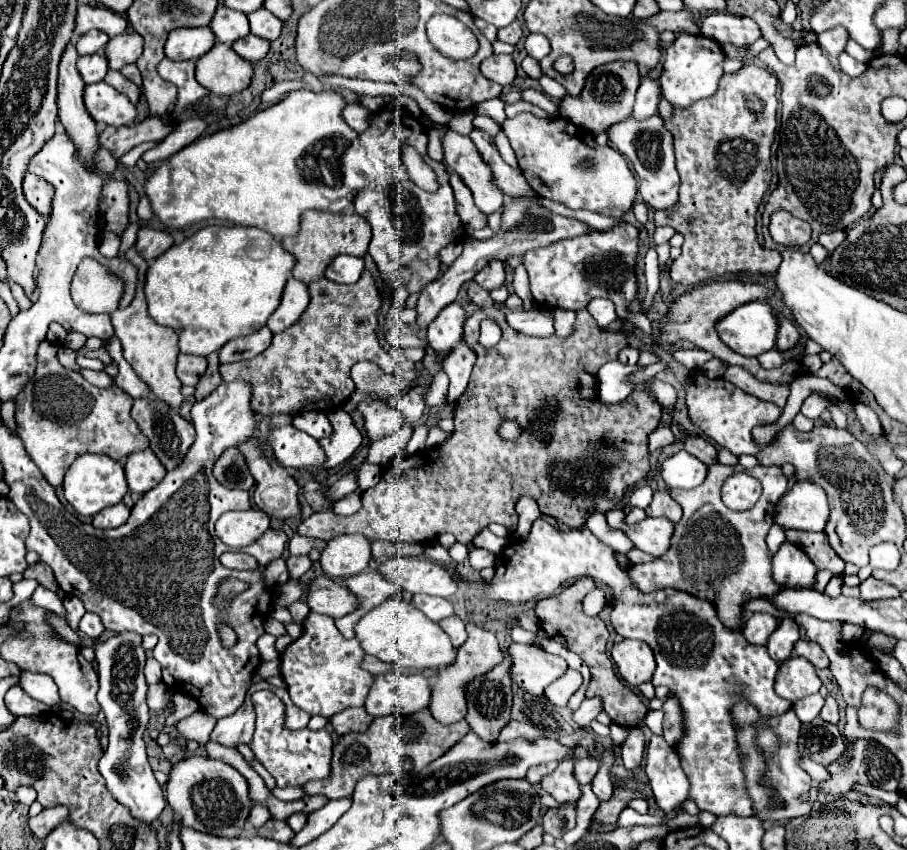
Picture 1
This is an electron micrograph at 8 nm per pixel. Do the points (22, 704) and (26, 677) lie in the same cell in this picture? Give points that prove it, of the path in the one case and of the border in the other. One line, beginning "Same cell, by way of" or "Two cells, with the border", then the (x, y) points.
Two cells, with the border (20, 686), (31, 698), (34, 698), (35, 700), (38, 700), (39, 702), (43, 702), (43, 704), (47, 704), (47, 706), (50, 706), (51, 711)

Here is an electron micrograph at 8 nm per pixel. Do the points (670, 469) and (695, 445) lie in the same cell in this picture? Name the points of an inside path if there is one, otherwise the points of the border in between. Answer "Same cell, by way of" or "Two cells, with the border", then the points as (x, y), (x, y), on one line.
Two cells, with the border (683, 449), (689, 452), (691, 456), (695, 456), (695, 458), (701, 460), (703, 464), (708, 465)

